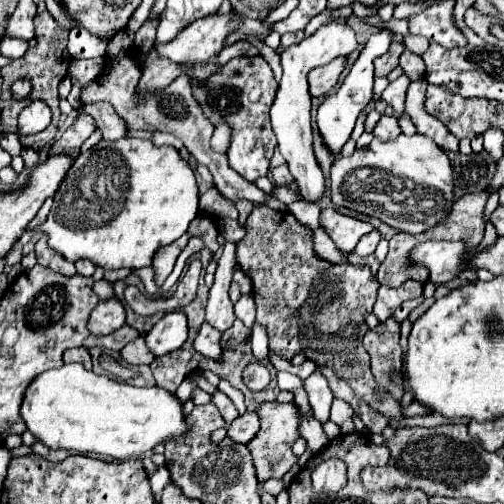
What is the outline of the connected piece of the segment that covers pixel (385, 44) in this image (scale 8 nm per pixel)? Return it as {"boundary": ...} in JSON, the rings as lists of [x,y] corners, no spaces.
{"boundary":[[[381,29],[377,35],[373,35],[367,45],[363,47],[361,55],[357,57],[357,61],[353,63],[347,79],[343,81],[343,85],[339,87],[337,93],[329,95],[317,109],[317,129],[321,133],[323,145],[331,151],[333,157],[337,157],[343,149],[343,145],[349,141],[351,131],[355,127],[355,121],[359,117],[359,113],[369,105],[371,101],[371,91],[373,91],[373,59],[377,55],[383,55],[389,49],[389,41],[393,37],[393,31],[389,29]]]}

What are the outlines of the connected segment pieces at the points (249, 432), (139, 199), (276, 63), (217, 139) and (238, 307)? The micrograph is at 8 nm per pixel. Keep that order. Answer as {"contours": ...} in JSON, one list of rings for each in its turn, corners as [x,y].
{"contours":[[[[247,411],[229,425],[227,435],[233,441],[249,443],[257,435],[257,431],[259,431],[259,415],[256,412]]],[[[125,137],[123,141],[101,141],[97,147],[81,153],[57,193],[47,221],[39,227],[49,237],[49,247],[59,251],[67,261],[89,259],[95,267],[107,269],[141,269],[149,267],[159,247],[179,239],[199,213],[199,193],[195,173],[173,147],[157,147],[151,141]]],[[[247,36],[246,40],[257,47],[259,54],[268,62],[274,73],[275,80],[279,83],[282,78],[283,69],[281,67],[280,57],[276,51],[266,46],[263,42],[255,41],[254,44],[251,36]]],[[[223,121],[215,126],[215,131],[210,140],[211,147],[215,152],[226,153],[230,143],[231,129]]],[[[251,293],[241,295],[241,299],[235,303],[235,315],[247,327],[251,327],[255,323],[255,301],[253,301],[253,295]]]]}

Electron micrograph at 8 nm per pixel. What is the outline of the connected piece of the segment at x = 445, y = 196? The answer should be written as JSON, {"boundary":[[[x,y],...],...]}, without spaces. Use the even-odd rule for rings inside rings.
{"boundary":[[[399,135],[389,141],[373,139],[351,157],[337,157],[333,161],[329,189],[333,205],[377,217],[399,231],[417,235],[443,221],[451,211],[453,169],[443,149],[429,137]],[[359,169],[367,169],[365,179],[359,179]]]}

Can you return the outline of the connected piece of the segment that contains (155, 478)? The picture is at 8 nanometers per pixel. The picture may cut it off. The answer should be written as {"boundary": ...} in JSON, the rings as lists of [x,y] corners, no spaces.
{"boundary":[[[163,465],[163,467],[157,467],[157,471],[149,477],[149,481],[151,481],[153,495],[159,497],[161,491],[163,491],[163,487],[165,487],[167,481],[169,481],[169,471],[167,471],[167,467],[165,467],[165,465]]]}

